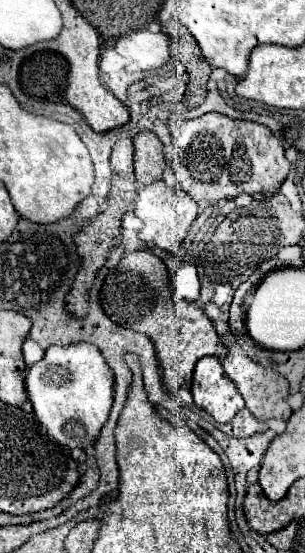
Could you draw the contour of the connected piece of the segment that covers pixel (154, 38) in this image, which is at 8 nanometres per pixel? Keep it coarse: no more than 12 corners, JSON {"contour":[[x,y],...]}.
{"contour":[[132,30],[114,44],[130,72],[156,70],[170,56],[162,32]]}

